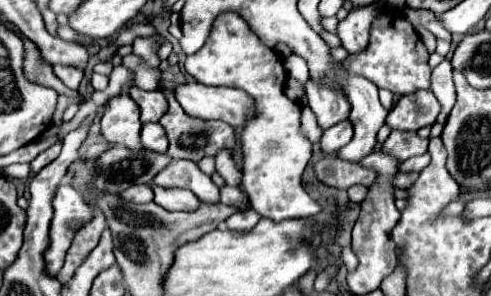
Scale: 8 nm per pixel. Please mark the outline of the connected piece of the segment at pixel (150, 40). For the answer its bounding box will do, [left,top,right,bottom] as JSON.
[133,37,161,68]

